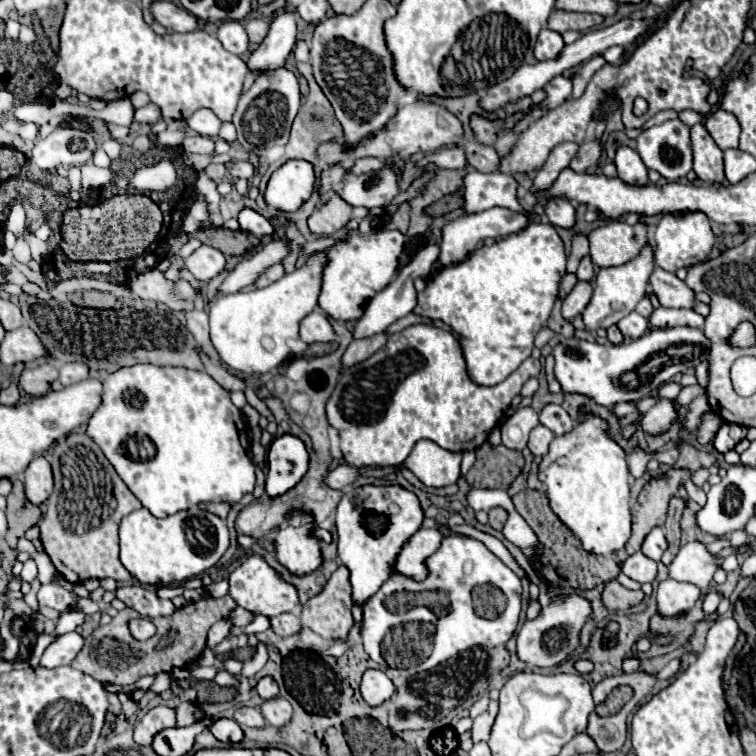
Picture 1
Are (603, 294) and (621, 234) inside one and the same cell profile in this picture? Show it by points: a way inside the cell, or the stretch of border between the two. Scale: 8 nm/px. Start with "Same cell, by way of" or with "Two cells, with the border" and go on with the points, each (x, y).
Two cells, with the border (596, 269), (624, 265), (624, 263), (628, 263), (628, 261), (631, 261), (632, 259), (635, 259), (638, 255), (640, 255), (644, 247), (650, 245)

